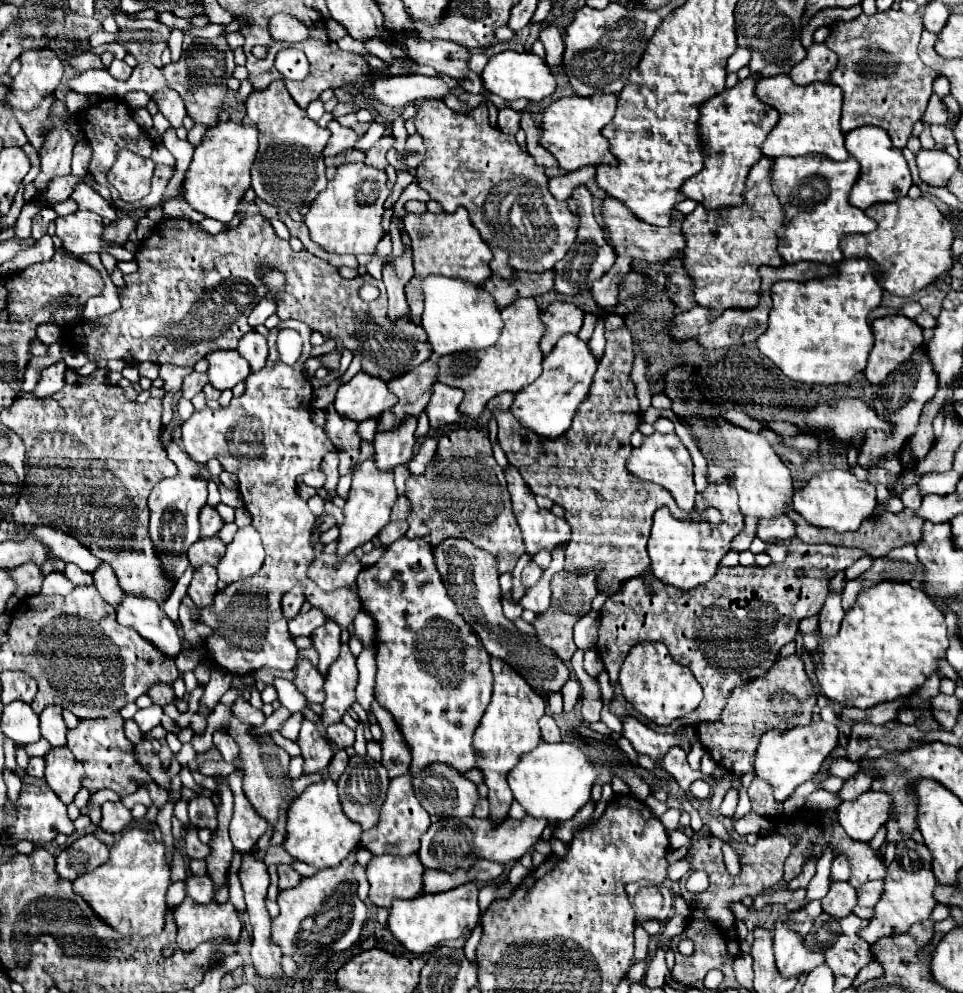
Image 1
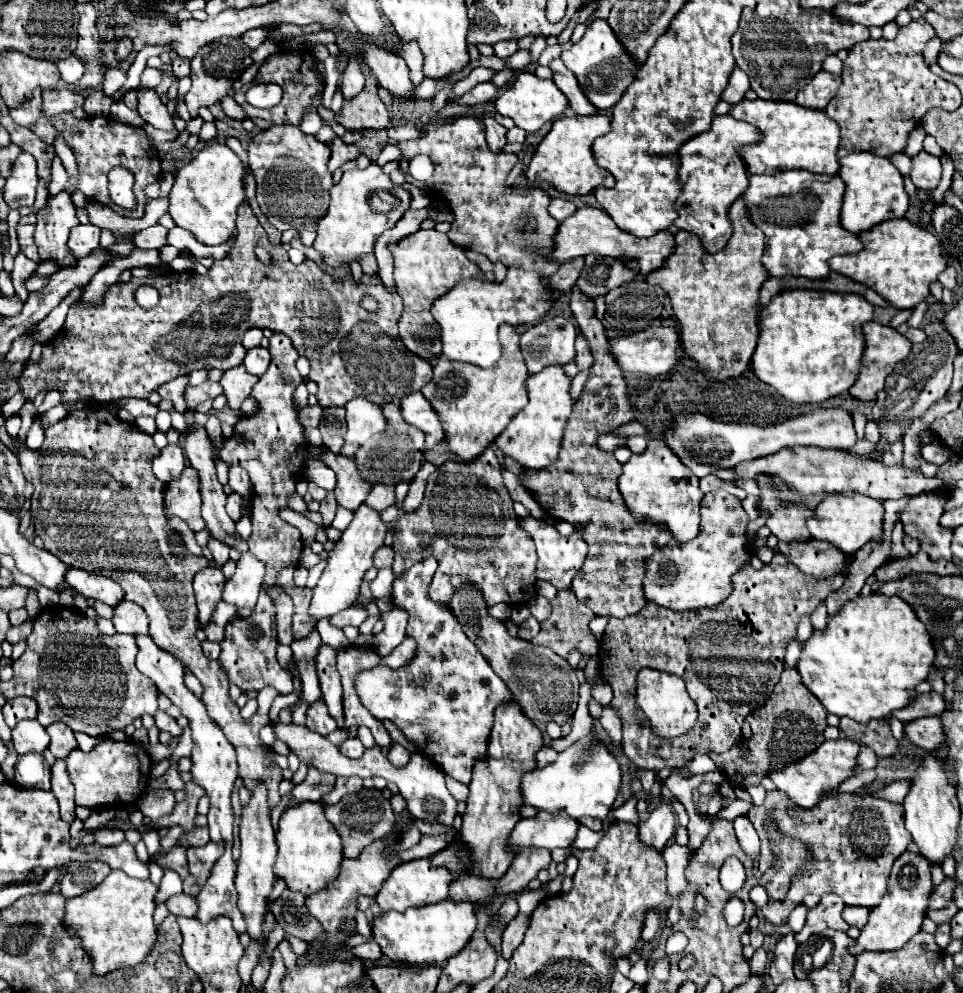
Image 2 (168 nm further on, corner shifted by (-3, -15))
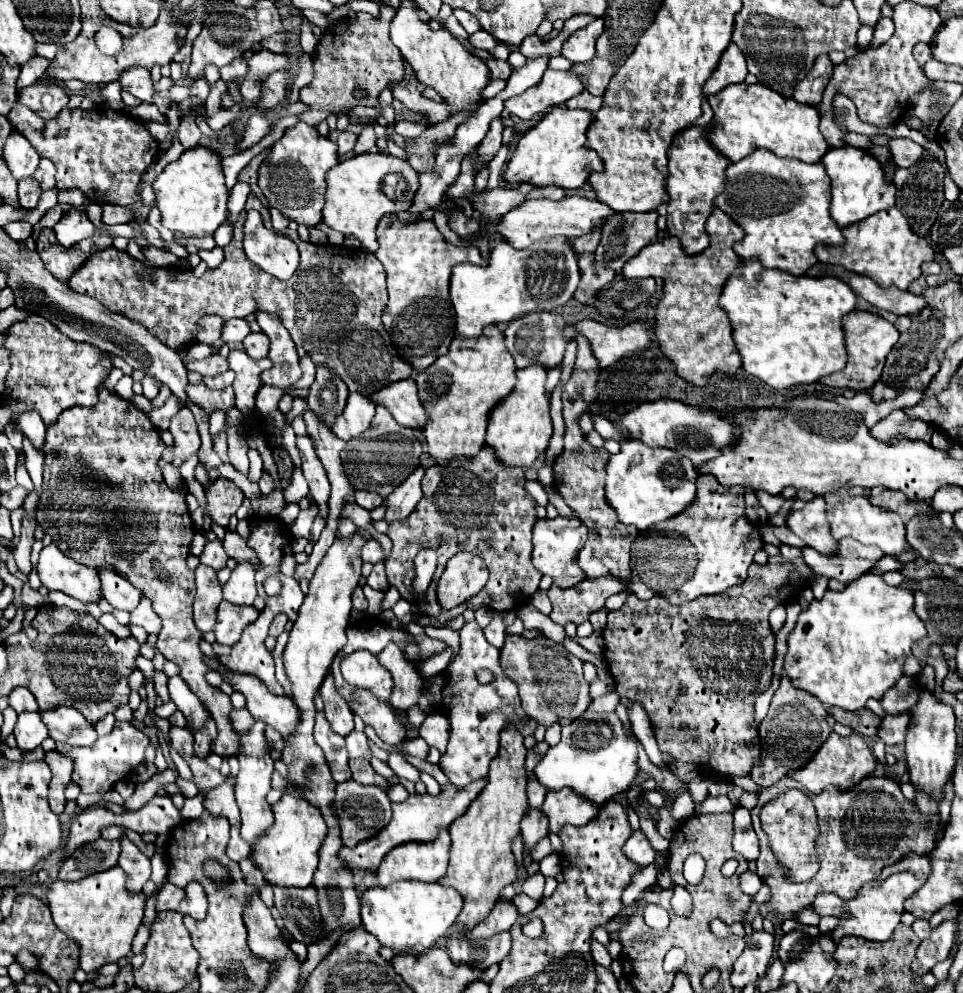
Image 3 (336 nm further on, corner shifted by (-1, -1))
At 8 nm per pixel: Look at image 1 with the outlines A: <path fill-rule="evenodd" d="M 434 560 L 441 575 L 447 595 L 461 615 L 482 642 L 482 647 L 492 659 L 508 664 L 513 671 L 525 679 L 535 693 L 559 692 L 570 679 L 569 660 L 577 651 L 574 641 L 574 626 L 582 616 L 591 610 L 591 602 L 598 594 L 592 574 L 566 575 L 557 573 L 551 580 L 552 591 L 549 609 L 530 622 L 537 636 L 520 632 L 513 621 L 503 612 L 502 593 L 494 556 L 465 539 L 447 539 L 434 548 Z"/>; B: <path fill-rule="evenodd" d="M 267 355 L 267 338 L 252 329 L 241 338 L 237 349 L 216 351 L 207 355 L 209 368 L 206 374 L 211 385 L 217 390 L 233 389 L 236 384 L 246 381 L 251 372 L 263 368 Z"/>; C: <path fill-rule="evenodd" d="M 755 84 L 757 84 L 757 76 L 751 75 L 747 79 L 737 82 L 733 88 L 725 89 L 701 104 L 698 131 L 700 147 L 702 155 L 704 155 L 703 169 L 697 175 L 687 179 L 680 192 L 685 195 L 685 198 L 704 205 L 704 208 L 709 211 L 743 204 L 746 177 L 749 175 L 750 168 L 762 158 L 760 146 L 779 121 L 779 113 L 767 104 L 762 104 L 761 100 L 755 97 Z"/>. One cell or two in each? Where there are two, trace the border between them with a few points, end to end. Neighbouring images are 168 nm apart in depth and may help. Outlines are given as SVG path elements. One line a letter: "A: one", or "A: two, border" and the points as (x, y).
A: two, border (535, 637), (550, 647), (567, 663)
B: two, border (235, 349), (248, 363), (252, 371)
C: one

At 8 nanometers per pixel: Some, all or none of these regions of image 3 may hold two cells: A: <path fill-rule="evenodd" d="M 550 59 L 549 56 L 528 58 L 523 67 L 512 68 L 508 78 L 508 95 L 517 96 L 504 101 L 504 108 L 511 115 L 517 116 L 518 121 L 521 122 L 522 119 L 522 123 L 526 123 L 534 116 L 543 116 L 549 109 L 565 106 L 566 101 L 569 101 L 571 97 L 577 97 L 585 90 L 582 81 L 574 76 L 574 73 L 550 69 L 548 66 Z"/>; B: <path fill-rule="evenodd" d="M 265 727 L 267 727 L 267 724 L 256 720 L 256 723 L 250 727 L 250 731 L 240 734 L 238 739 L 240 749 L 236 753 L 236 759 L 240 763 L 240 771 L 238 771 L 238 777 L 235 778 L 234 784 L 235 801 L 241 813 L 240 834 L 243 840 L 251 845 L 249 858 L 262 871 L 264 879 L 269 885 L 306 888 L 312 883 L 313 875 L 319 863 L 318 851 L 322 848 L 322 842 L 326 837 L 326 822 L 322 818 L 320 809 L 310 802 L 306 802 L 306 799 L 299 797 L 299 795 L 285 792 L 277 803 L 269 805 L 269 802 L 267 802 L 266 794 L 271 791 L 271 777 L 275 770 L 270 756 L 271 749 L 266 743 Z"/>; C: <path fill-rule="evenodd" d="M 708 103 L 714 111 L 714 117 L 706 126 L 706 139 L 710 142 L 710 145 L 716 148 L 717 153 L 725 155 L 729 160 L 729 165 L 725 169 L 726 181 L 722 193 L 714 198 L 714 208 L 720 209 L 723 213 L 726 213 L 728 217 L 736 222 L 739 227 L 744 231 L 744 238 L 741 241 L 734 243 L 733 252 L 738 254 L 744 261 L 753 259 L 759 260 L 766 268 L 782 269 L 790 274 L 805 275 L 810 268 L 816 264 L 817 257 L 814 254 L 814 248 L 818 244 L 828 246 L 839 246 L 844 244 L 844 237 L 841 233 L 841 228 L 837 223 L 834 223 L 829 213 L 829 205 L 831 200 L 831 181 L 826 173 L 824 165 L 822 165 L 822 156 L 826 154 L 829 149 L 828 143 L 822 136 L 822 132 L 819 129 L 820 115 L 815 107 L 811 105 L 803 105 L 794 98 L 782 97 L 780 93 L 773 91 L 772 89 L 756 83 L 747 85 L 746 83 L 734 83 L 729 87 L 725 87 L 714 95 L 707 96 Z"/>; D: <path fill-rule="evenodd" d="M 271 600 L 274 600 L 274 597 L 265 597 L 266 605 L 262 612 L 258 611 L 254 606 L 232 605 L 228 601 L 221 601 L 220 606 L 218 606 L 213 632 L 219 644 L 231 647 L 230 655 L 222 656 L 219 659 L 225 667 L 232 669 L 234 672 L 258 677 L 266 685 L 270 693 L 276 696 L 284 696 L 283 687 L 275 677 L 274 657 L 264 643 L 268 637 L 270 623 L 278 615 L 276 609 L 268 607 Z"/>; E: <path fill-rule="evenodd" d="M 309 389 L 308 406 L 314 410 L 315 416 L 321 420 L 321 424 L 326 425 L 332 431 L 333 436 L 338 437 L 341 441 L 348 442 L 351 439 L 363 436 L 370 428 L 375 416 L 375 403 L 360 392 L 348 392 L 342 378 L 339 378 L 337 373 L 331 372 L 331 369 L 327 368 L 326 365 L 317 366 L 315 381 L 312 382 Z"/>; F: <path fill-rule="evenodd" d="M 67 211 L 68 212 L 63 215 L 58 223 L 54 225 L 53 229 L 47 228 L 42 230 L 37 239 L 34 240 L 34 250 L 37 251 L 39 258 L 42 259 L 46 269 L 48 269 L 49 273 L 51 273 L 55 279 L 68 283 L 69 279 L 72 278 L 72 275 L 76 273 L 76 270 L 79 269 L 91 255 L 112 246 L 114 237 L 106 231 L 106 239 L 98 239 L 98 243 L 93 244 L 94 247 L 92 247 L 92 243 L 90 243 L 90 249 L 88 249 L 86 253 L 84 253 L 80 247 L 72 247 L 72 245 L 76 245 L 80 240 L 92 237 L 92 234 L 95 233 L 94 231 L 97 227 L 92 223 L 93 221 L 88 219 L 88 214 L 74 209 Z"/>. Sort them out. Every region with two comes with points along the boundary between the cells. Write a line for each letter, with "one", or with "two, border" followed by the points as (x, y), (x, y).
A: two, border (548, 67), (537, 84), (517, 96)
B: two, border (271, 805), (273, 821), (252, 846)
C: two, border (729, 162), (739, 160), (756, 148), (765, 148), (777, 156), (820, 162)
D: two, border (261, 612), (241, 632), (238, 640), (231, 648)
E: two, border (349, 392), (341, 413), (328, 427)
F: two, border (52, 229), (55, 238), (62, 245), (66, 247), (71, 246)

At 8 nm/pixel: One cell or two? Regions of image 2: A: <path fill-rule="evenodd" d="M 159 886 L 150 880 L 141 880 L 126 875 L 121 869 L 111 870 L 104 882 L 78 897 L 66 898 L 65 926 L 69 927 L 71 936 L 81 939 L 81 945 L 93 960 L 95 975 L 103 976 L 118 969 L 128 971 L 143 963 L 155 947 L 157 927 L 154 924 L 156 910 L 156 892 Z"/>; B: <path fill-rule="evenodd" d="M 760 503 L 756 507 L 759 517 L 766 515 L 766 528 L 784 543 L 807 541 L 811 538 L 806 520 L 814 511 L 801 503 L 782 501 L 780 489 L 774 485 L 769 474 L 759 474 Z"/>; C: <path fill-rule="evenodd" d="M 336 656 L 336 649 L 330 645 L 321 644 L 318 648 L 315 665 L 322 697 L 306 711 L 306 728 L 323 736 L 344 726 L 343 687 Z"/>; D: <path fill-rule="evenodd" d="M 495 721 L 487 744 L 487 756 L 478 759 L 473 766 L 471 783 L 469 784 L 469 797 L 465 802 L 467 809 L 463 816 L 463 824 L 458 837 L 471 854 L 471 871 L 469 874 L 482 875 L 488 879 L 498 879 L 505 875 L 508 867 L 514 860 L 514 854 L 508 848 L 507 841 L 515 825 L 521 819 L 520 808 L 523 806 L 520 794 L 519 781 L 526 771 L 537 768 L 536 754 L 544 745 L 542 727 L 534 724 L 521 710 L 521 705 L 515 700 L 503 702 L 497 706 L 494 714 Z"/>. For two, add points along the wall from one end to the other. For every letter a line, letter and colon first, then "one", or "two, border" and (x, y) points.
A: one
B: one
C: two, border (321, 698), (329, 713), (338, 727)
D: one

